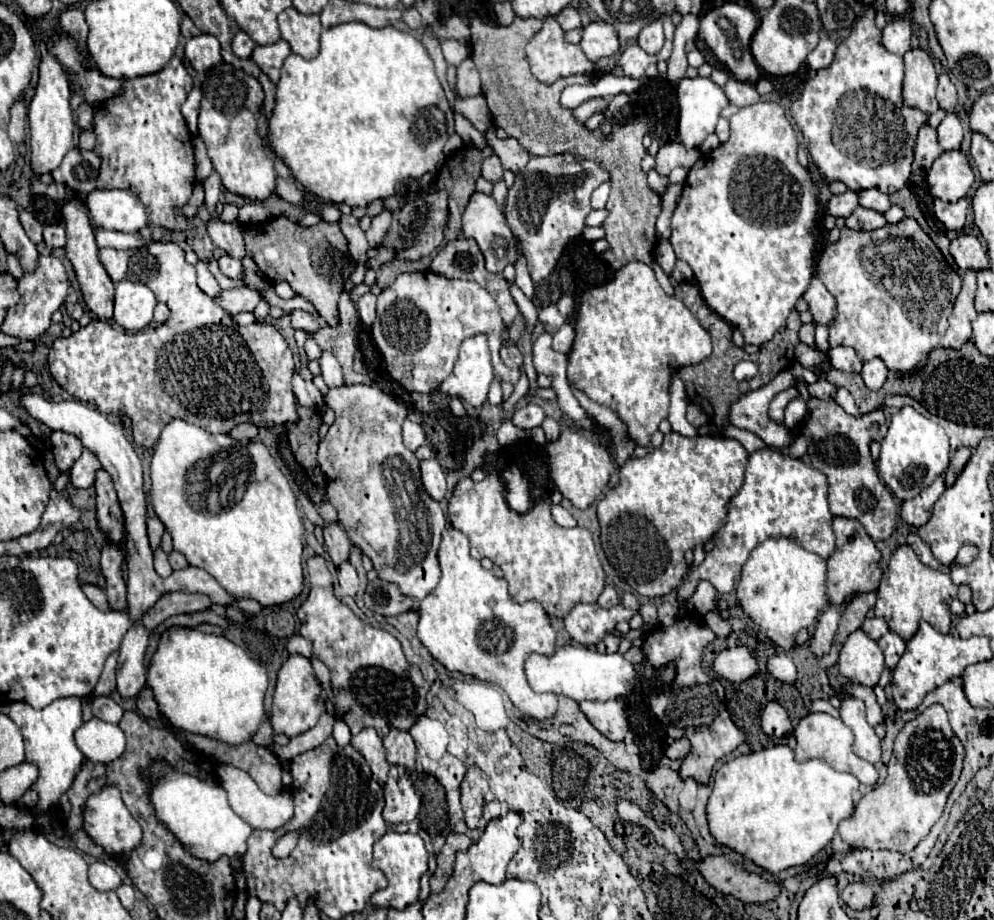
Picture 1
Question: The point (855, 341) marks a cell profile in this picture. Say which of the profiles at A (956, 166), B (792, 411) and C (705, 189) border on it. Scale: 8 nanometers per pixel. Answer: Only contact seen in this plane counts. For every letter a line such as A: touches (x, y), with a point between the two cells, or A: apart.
A: apart
B: apart
C: touches (815, 266)

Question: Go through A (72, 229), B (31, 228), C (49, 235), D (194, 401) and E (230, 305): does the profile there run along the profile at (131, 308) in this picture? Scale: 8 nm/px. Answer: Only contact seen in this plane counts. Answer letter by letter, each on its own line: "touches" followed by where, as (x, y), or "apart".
A: touches (113, 300)
B: apart
C: apart
D: touches (140, 283)
E: apart

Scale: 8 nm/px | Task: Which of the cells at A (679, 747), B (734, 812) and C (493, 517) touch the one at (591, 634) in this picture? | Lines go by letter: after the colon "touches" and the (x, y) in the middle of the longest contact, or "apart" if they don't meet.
A: apart
B: apart
C: touches (576, 605)

